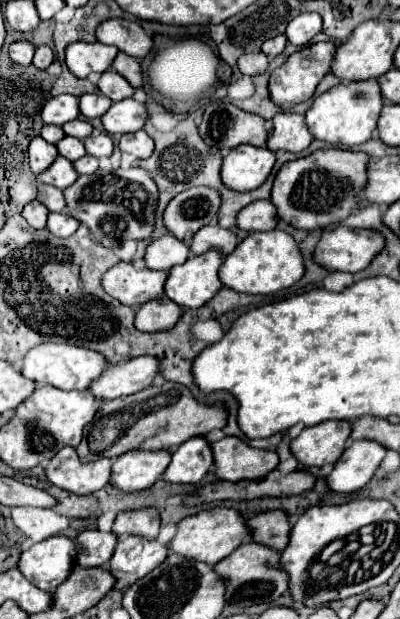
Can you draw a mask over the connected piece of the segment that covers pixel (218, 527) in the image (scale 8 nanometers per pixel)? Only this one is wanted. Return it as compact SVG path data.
M212 507L212 509L202 509L178 523L178 533L170 543L170 549L178 555L184 555L188 559L204 561L208 565L220 563L220 559L226 559L236 547L242 543L252 541L252 531L248 531L246 519L242 517L240 511L232 507Z

